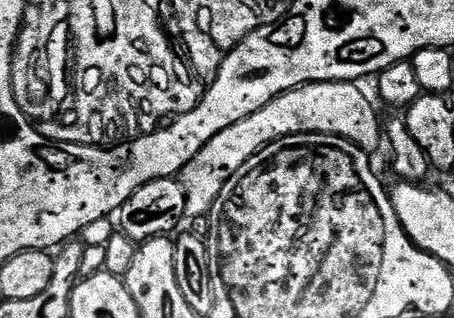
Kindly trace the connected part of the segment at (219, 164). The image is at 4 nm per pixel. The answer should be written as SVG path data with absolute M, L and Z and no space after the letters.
M328 80L326 84L303 84L293 91L284 92L277 99L271 100L266 106L259 108L251 116L246 116L241 122L221 130L183 167L181 183L187 191L187 203L192 209L203 208L215 203L221 194L225 182L233 178L241 166L253 154L257 154L267 144L293 134L316 132L340 136L353 142L364 152L374 153L374 148L385 140L384 125L379 122L379 116L371 105L371 100L359 89L355 82Z

